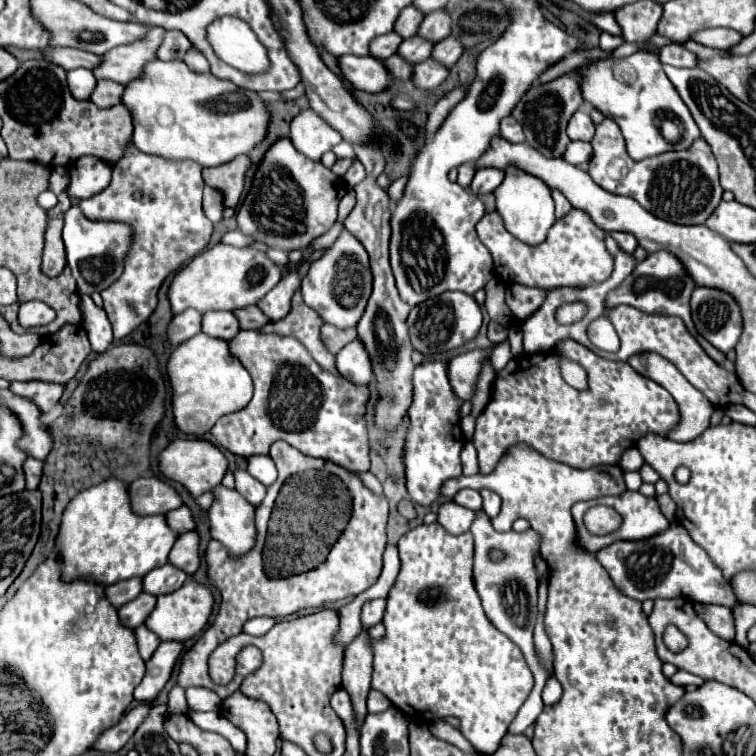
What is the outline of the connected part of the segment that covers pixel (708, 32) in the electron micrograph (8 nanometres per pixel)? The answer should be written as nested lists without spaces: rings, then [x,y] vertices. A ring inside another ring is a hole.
[[[705,28],[703,32],[695,32],[695,36],[691,36],[691,40],[717,50],[727,50],[733,44],[737,44],[741,38],[743,36],[739,32],[727,30],[727,28]]]

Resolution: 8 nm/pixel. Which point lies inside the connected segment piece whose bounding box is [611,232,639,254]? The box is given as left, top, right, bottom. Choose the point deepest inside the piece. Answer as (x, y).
(627, 241)

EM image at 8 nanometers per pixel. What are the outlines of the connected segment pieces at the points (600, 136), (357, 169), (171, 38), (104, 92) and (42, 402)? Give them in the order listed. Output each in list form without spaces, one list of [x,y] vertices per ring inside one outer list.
[[[605,118],[593,138],[593,156],[589,160],[589,174],[611,194],[621,194],[637,200],[643,208],[661,220],[675,224],[703,224],[721,202],[723,188],[719,186],[717,162],[709,144],[699,138],[683,152],[663,152],[647,160],[635,162],[625,150],[625,140],[619,126]]]
[[[353,160],[351,168],[349,168],[349,170],[345,172],[345,176],[343,176],[345,184],[347,184],[349,188],[353,188],[353,186],[357,186],[363,178],[365,178],[365,168],[363,168],[363,164],[359,164],[359,160]]]
[[[169,30],[159,48],[159,56],[163,56],[165,60],[179,60],[189,50],[189,46],[191,46],[191,42],[187,40],[187,36],[183,32]]]
[[[99,80],[95,92],[91,94],[91,100],[99,106],[99,108],[109,108],[121,102],[121,96],[125,92],[123,84],[115,84],[111,80]]]
[[[31,380],[31,382],[13,382],[11,390],[19,396],[31,398],[41,408],[41,412],[49,412],[61,400],[65,392],[65,384]]]

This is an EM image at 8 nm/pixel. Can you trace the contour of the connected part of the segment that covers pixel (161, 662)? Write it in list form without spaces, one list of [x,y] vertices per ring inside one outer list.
[[[161,642],[153,658],[147,662],[147,672],[141,684],[135,688],[135,700],[137,702],[153,702],[161,690],[165,688],[167,680],[171,678],[171,672],[183,652],[183,642]]]

